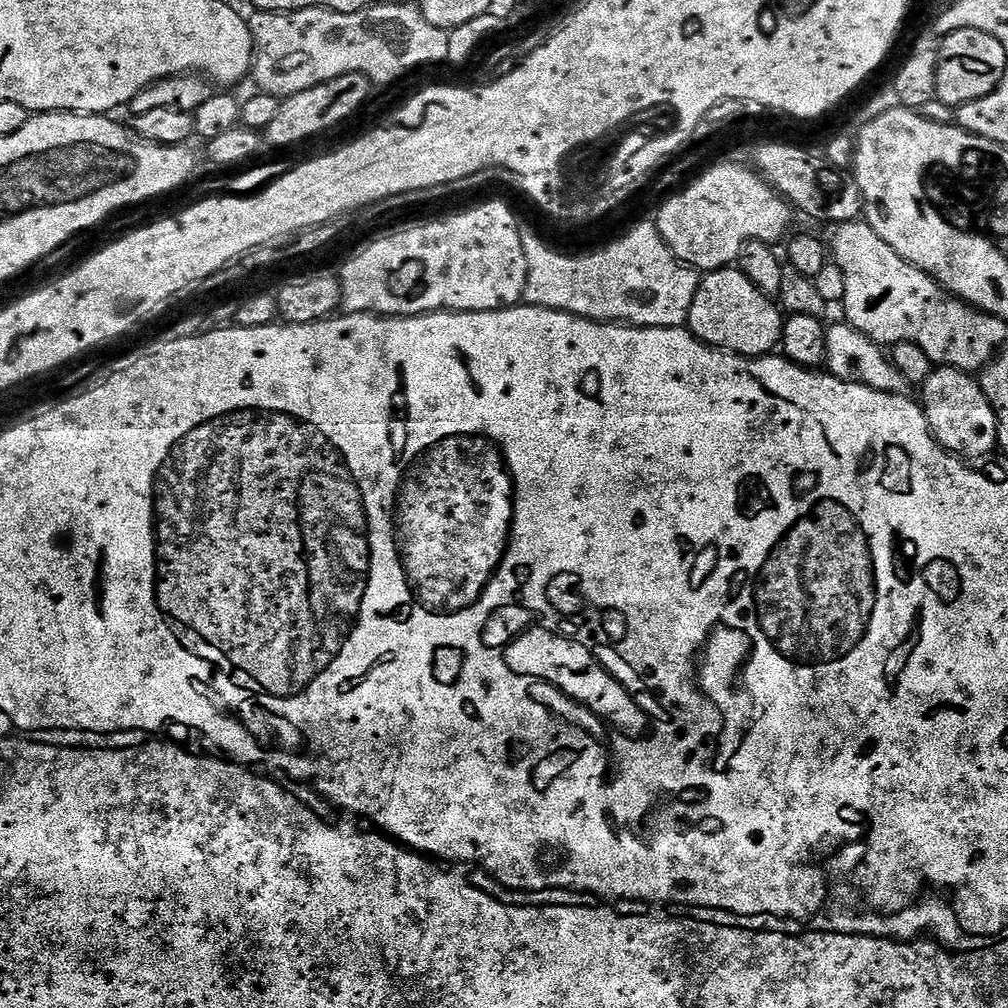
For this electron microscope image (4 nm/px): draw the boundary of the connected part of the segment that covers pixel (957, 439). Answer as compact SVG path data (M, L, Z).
M947 366L933 367L930 378L922 386L924 400L922 407L932 435L949 452L961 457L984 456L997 451L996 411L980 389L980 381L975 375L959 372Z

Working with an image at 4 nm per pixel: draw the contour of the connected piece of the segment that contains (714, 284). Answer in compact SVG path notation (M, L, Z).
M729 266L709 272L701 279L698 290L694 294L694 302L690 302L690 314L686 327L699 340L703 340L705 344L711 344L713 348L736 352L739 356L767 356L780 343L785 319L785 313L773 297L758 290L758 286L754 286L754 282L750 282L750 278L746 278L746 274L742 274L739 267Z

